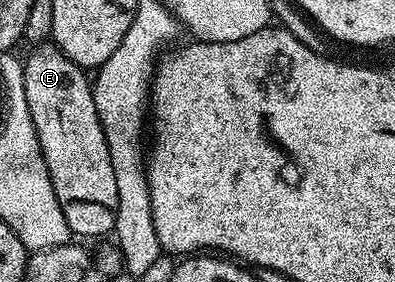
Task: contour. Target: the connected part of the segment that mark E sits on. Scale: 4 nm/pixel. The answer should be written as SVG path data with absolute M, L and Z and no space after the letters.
M52 41L31 46L29 50L30 56L25 56L22 64L24 97L28 99L32 125L36 125L38 147L50 174L52 189L56 189L56 201L60 201L60 209L64 209L64 221L68 221L71 236L83 240L94 239L97 235L109 236L117 225L117 181L112 171L108 141L105 140L104 129L97 117L91 76L72 62Z

